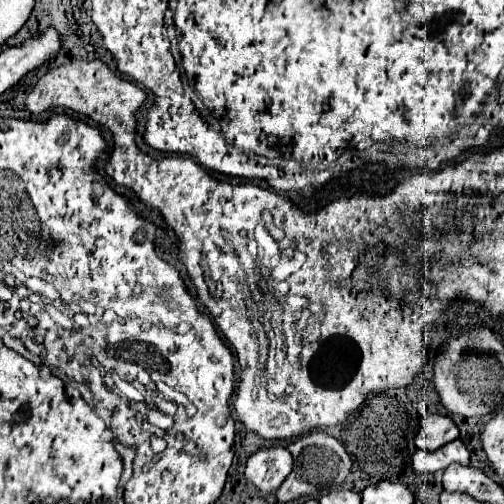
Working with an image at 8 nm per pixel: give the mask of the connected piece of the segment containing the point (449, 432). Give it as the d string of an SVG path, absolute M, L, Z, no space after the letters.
M431 414L423 420L421 432L417 434L417 446L421 450L429 450L435 452L441 446L453 442L455 438L459 438L459 428L453 424L451 418L447 416L439 416L439 414Z

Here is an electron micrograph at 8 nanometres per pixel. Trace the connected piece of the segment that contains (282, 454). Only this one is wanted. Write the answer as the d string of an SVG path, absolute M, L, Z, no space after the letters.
M261 448L247 460L245 476L263 494L273 494L293 470L293 458L287 448Z

